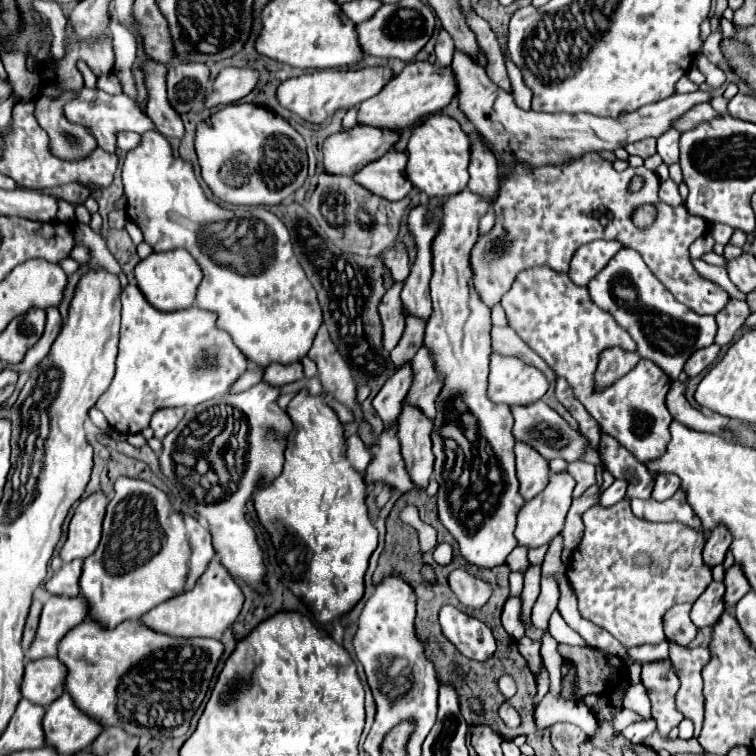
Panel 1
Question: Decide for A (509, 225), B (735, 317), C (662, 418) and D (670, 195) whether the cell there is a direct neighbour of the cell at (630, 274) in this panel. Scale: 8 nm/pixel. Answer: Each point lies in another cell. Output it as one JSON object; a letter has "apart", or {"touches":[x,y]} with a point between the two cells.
{"A":{"touches":[664,285]},"B":{"touches":[716,330]},"C":{"touches":[612,317]},"D":"apart"}

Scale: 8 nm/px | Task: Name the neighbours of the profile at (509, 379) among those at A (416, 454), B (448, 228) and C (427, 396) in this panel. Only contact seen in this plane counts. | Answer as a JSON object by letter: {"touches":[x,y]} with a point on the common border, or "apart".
{"A":"apart","B":{"touches":[487,385]},"C":"apart"}

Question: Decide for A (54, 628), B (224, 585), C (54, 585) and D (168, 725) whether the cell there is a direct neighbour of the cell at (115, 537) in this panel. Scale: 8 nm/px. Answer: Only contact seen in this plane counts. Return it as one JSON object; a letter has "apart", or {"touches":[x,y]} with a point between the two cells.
{"A":{"touches":[86,603]},"B":{"touches":[179,593]},"C":{"touches":[80,578]},"D":{"touches":[113,627]}}

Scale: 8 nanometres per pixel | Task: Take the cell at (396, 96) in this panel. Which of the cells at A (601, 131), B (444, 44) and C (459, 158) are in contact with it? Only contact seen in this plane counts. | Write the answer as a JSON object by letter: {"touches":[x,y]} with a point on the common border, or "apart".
{"A":{"touches":[455,78]},"B":{"touches":[442,65]},"C":{"touches":[425,117]}}

